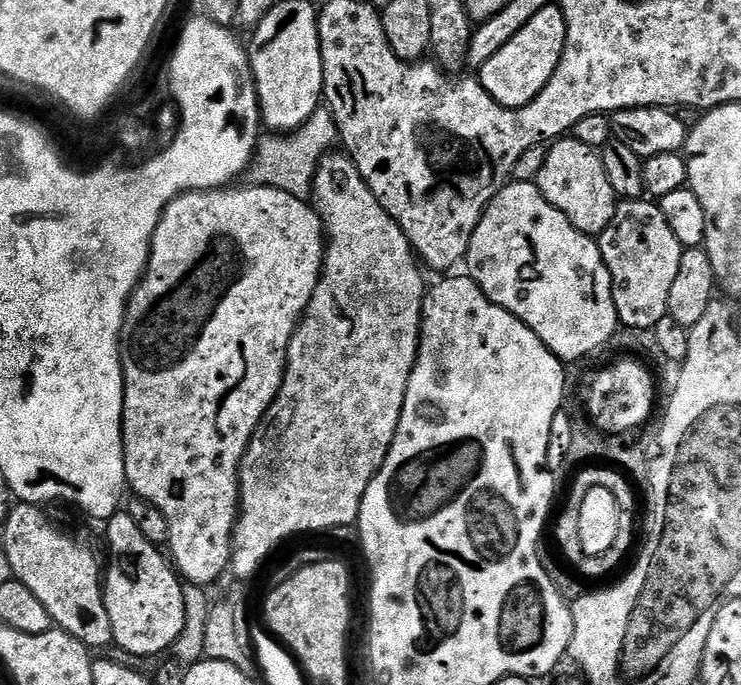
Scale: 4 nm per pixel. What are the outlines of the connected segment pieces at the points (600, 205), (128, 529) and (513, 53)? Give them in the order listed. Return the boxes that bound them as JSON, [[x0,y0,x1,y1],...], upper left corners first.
[[534,138,618,238],[103,510,186,658],[478,3,565,109]]

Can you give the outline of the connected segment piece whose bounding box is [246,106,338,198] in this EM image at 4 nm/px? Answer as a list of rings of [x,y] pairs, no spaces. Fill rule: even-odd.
[[[326,106],[318,107],[314,114],[295,132],[291,133],[292,160],[300,164],[300,172],[288,172],[288,140],[284,134],[268,134],[257,143],[256,151],[252,157],[252,163],[246,169],[246,180],[249,185],[274,190],[286,190],[286,194],[304,198],[312,191],[312,177],[316,174],[316,167],[320,165],[320,159],[337,147],[338,133],[336,120],[332,112]],[[268,136],[268,137],[267,137]]]

